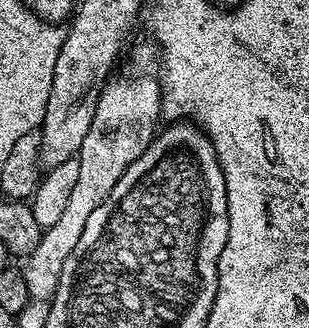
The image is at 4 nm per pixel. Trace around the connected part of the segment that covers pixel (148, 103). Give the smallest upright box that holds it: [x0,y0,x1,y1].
[20,41,162,302]

